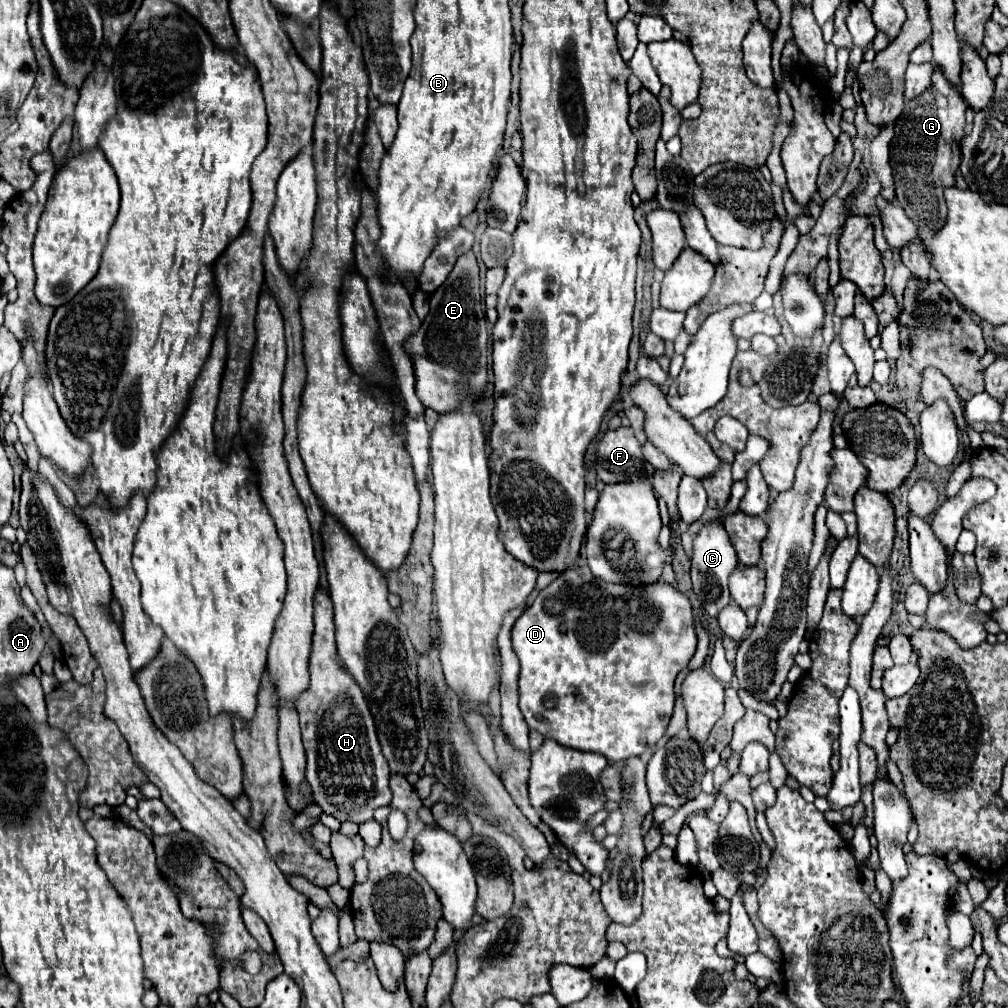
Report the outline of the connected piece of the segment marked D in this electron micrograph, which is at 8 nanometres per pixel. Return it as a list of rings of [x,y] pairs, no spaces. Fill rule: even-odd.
[[[572,566],[566,572],[562,572],[552,584],[548,584],[544,590],[540,590],[538,598],[532,606],[526,608],[526,612],[516,620],[512,628],[512,644],[520,658],[522,670],[520,670],[520,710],[528,722],[530,728],[538,730],[544,738],[552,738],[562,746],[570,746],[576,750],[586,752],[600,752],[612,762],[626,760],[630,756],[640,756],[646,748],[652,748],[658,744],[658,740],[664,736],[664,730],[672,718],[674,710],[674,680],[682,668],[688,666],[696,652],[696,632],[694,632],[694,618],[692,618],[692,606],[688,598],[678,592],[668,582],[656,582],[648,584],[644,588],[632,588],[626,584],[612,584],[604,580],[596,580],[588,566]]]

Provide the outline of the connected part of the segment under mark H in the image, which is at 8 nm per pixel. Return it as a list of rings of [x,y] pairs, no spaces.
[[[318,588],[314,596],[314,636],[312,652],[308,660],[310,684],[308,690],[296,700],[300,714],[302,742],[306,750],[306,780],[312,786],[312,798],[322,806],[324,812],[336,816],[340,822],[352,820],[362,824],[372,818],[374,810],[386,806],[392,798],[388,788],[390,768],[380,752],[376,726],[368,712],[364,692],[360,692],[356,680],[348,676],[348,668],[336,652],[332,600]]]

